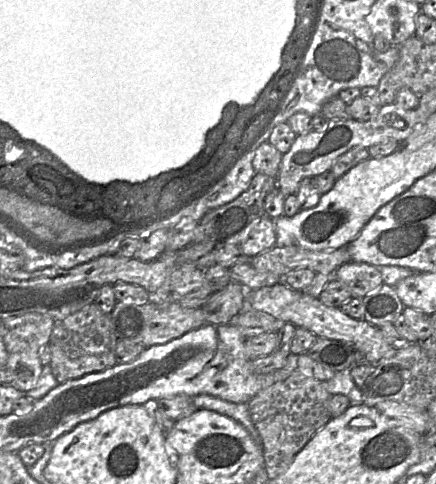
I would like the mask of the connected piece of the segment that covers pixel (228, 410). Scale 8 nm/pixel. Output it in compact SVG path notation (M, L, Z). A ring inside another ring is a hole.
M206 394L194 396L193 399L198 409L212 410L235 420L256 442L260 443L260 436L251 420L247 403L233 403Z

